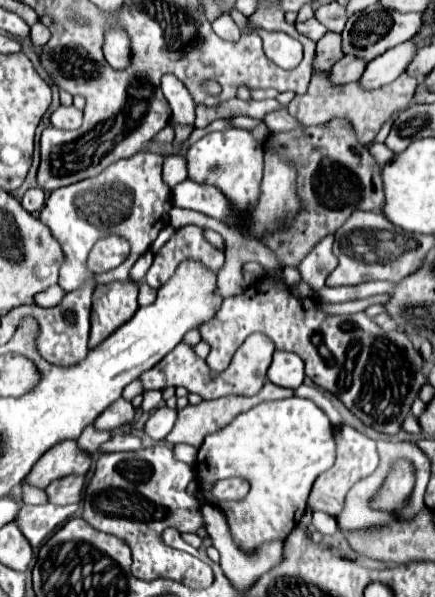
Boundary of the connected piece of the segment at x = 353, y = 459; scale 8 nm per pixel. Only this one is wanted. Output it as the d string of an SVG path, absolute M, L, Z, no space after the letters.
M335 427L335 441L337 441L337 461L335 465L325 471L323 475L319 475L319 479L315 481L313 485L313 491L309 495L309 507L311 509L323 509L325 513L333 515L333 517L339 517L343 507L345 507L345 497L349 493L349 489L369 477L373 473L373 469L377 469L377 453L375 453L375 447L373 447L373 441L365 435L361 435L359 431L355 431L353 427Z

